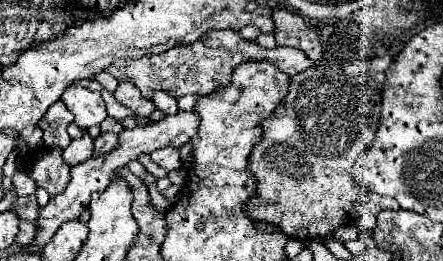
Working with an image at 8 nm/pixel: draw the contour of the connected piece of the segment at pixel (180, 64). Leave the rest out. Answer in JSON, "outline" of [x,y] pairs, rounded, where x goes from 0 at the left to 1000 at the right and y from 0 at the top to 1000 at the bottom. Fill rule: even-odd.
{"outline":[[[501,111],[501,119],[470,119],[442,165],[411,172],[411,180],[388,180],[384,195],[375,195],[366,211],[339,211],[339,218],[312,226],[312,234],[275,226],[275,234],[257,241],[257,257],[248,257],[244,280],[257,287],[266,310],[302,318],[316,341],[321,372],[330,372],[330,379],[343,379],[348,349],[357,349],[357,341],[384,349],[384,364],[393,364],[402,379],[402,372],[411,372],[420,356],[470,364],[470,356],[488,349],[497,326],[510,333],[519,318],[519,303],[524,303],[528,257],[537,241],[555,234],[555,226],[614,234],[619,249],[632,257],[632,272],[641,272],[655,295],[664,295],[664,287],[673,287],[673,280],[682,280],[682,272],[691,272],[700,257],[713,257],[713,234],[695,226],[673,188],[659,188],[659,180],[591,188],[573,157],[551,157],[533,119]]]}

